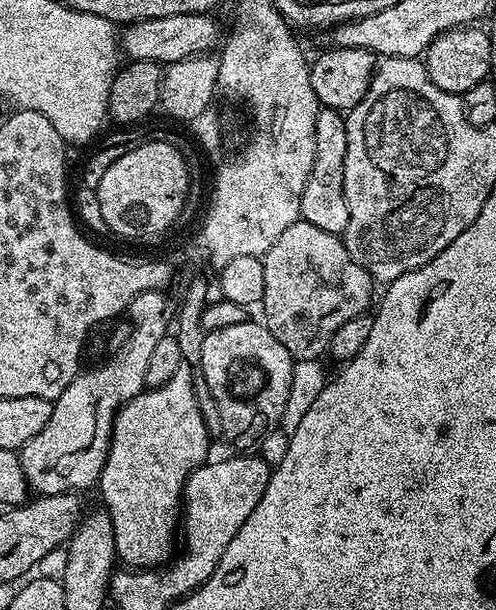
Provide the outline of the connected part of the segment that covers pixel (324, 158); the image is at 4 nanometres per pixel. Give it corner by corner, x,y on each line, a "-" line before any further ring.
322,107
316,117
316,157
312,161
312,173
308,173
308,185
304,185
304,197
300,197
300,218
324,229
324,233
337,236
341,236
348,225
348,205
344,201
344,157
347,153
346,115

